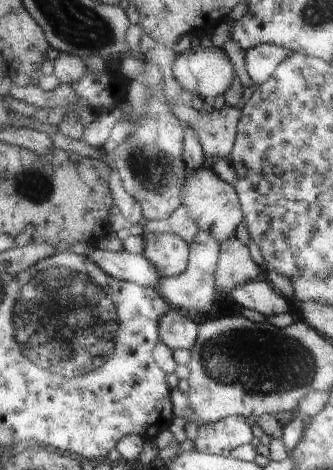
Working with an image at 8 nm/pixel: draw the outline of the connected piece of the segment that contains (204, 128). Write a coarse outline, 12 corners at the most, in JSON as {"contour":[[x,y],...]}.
{"contour":[[175,104],[207,158],[232,158],[243,110]]}

